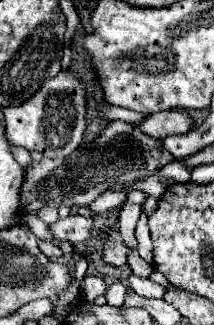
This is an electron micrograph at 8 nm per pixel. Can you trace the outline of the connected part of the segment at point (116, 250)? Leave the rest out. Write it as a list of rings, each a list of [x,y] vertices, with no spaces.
[[[109,240],[105,246],[103,246],[103,258],[113,264],[113,266],[125,266],[127,264],[127,256],[129,256],[129,248],[125,242],[121,240]]]

